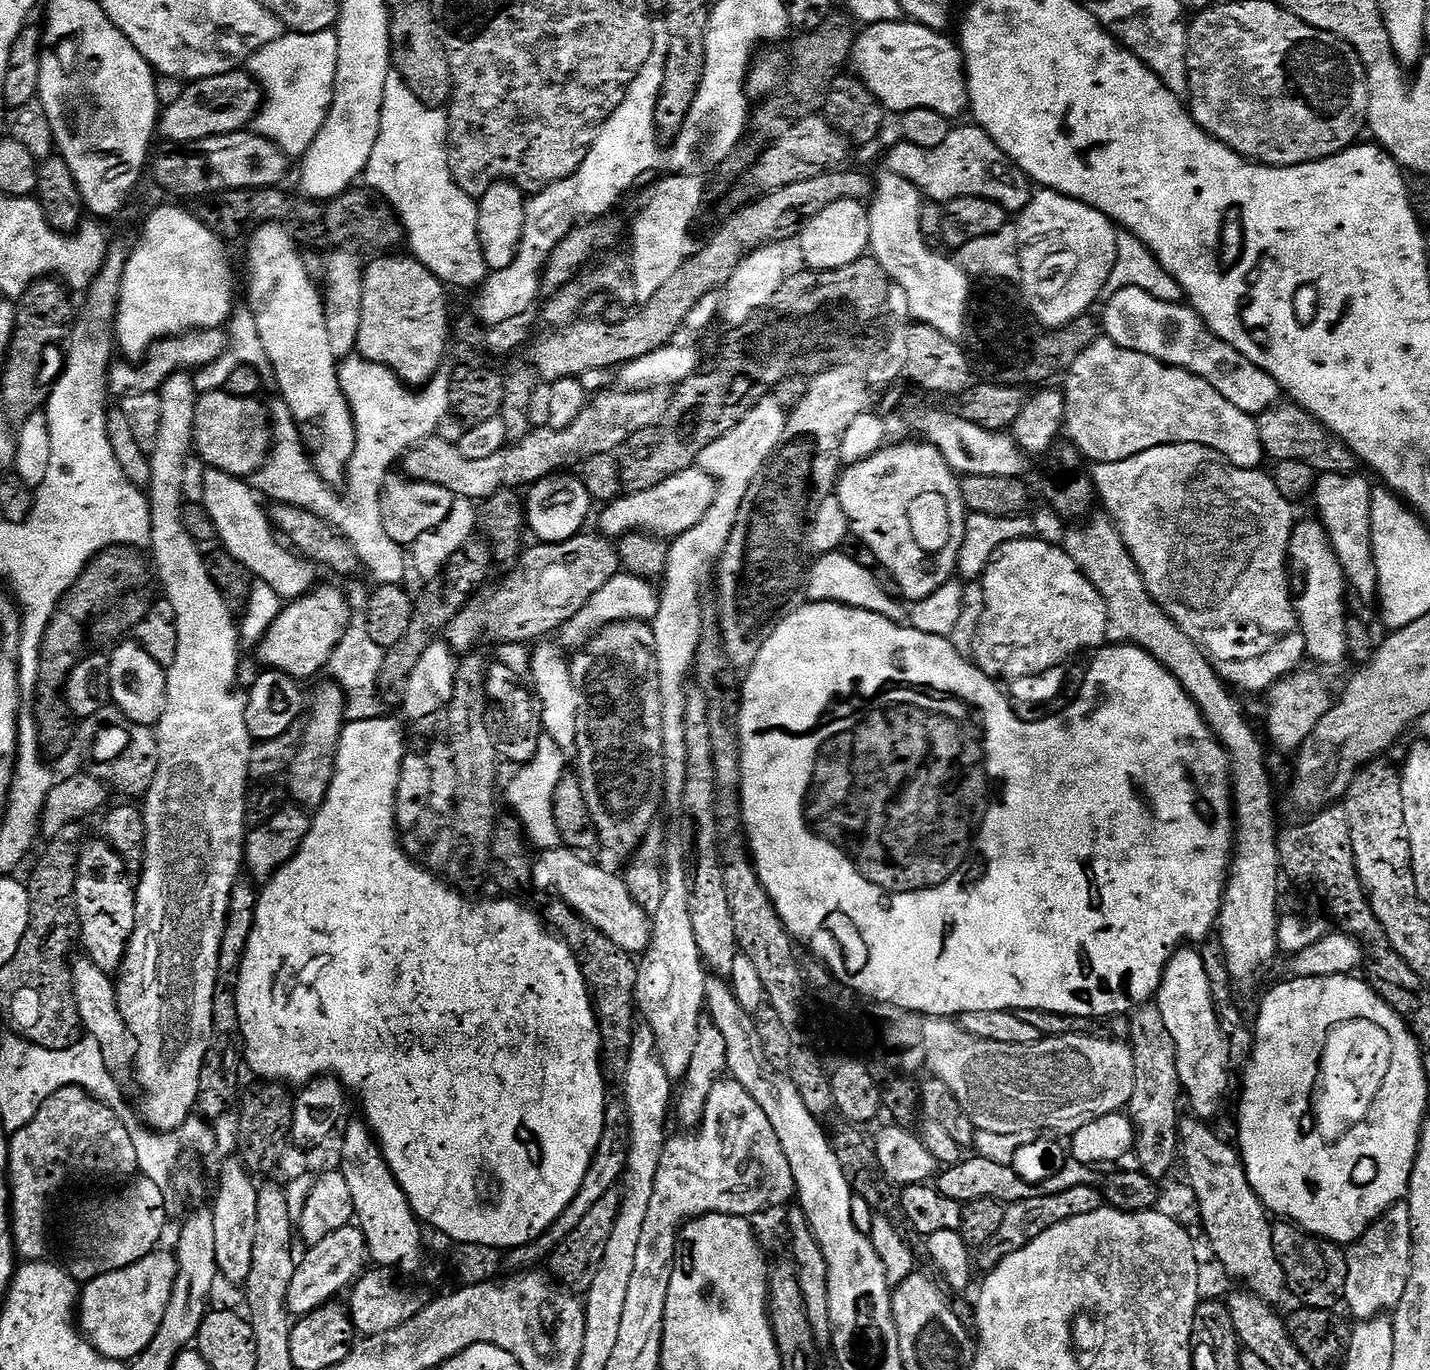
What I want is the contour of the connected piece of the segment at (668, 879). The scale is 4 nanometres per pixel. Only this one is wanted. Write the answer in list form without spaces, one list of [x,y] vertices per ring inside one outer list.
[[[682,839],[667,841],[664,850],[664,889],[662,902],[658,910],[651,913],[652,937],[648,949],[642,953],[636,969],[636,1001],[635,1007],[642,1017],[643,1023],[652,1032],[656,1049],[660,1055],[662,1066],[673,1082],[683,1079],[690,1066],[690,1058],[694,1058],[694,1045],[698,1043],[698,1030],[705,1011],[704,982],[706,968],[700,958],[698,942],[694,942],[694,926],[690,923],[690,890],[688,889],[688,870],[686,867],[686,844]]]

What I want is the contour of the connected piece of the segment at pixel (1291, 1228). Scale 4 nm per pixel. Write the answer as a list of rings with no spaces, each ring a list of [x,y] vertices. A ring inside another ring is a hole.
[[[1291,1222],[1273,1223],[1272,1241],[1274,1254],[1282,1266],[1287,1291],[1293,1292],[1303,1307],[1335,1309],[1336,1303],[1339,1305],[1343,1301],[1348,1258],[1341,1245],[1334,1244],[1331,1240],[1323,1240],[1321,1236],[1313,1236]]]

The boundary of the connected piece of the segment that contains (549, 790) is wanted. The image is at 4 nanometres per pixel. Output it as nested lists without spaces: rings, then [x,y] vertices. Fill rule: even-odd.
[[[547,734],[541,735],[540,745],[536,751],[536,756],[529,764],[523,765],[519,769],[520,772],[508,784],[508,804],[512,807],[511,815],[518,821],[521,829],[526,833],[527,839],[537,844],[537,849],[559,848],[561,847],[560,835],[558,834],[558,826],[554,822],[554,786],[558,786],[558,782],[564,777],[566,771],[566,753],[558,746],[558,742],[554,742],[554,738],[550,738]]]

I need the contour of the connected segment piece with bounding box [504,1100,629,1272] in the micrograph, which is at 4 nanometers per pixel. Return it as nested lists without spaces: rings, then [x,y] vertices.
[[[609,1101],[604,1110],[604,1126],[599,1144],[596,1146],[596,1152],[592,1157],[591,1164],[587,1168],[586,1176],[582,1180],[579,1192],[571,1200],[566,1210],[555,1220],[548,1228],[547,1232],[538,1239],[522,1247],[511,1249],[504,1258],[505,1267],[512,1269],[512,1272],[522,1272],[533,1269],[538,1260],[544,1261],[555,1251],[556,1246],[560,1245],[570,1233],[574,1232],[575,1227],[582,1222],[587,1211],[594,1206],[598,1199],[615,1189],[615,1186],[621,1181],[624,1175],[625,1166],[628,1162],[628,1112],[625,1109],[623,1101]]]

